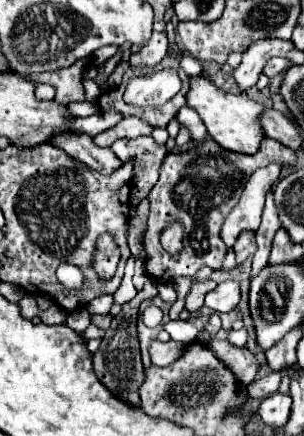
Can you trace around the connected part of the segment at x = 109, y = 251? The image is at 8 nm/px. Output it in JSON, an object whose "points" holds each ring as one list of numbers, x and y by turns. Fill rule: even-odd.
{"points":[[110,234,100,236,96,246,98,246,98,250,94,256,94,268,96,268,98,276,102,276,102,278,114,276,118,260,120,260,120,252,118,252,118,246,114,244,112,236]]}

